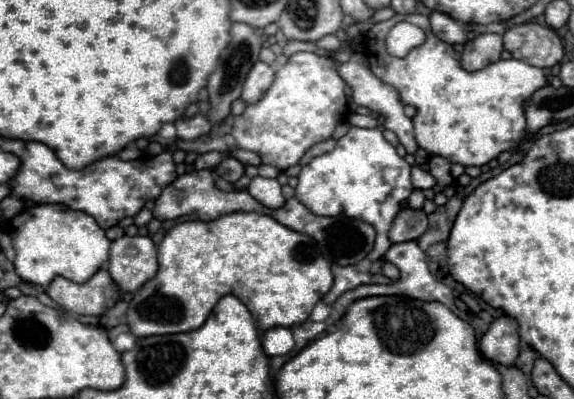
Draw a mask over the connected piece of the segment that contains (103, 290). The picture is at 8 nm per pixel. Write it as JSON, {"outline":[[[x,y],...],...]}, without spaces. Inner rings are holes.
{"outline":[[[101,269],[87,283],[73,283],[65,277],[55,277],[47,295],[75,315],[103,315],[119,299],[119,287],[113,283],[111,275]]]}

